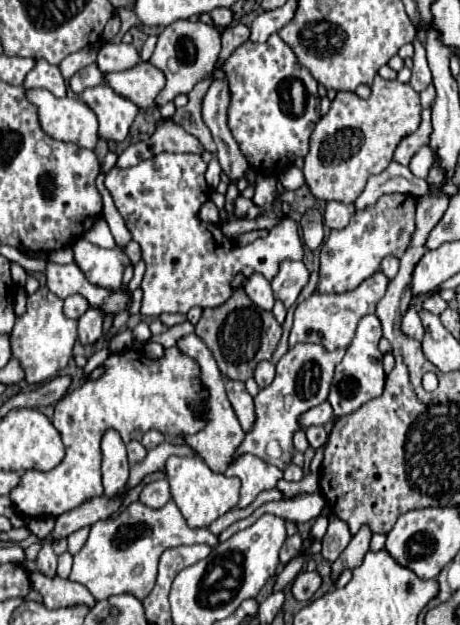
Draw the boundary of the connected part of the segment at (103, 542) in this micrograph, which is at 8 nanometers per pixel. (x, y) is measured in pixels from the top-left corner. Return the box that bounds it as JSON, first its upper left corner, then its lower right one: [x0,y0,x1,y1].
[68,499,218,601]

